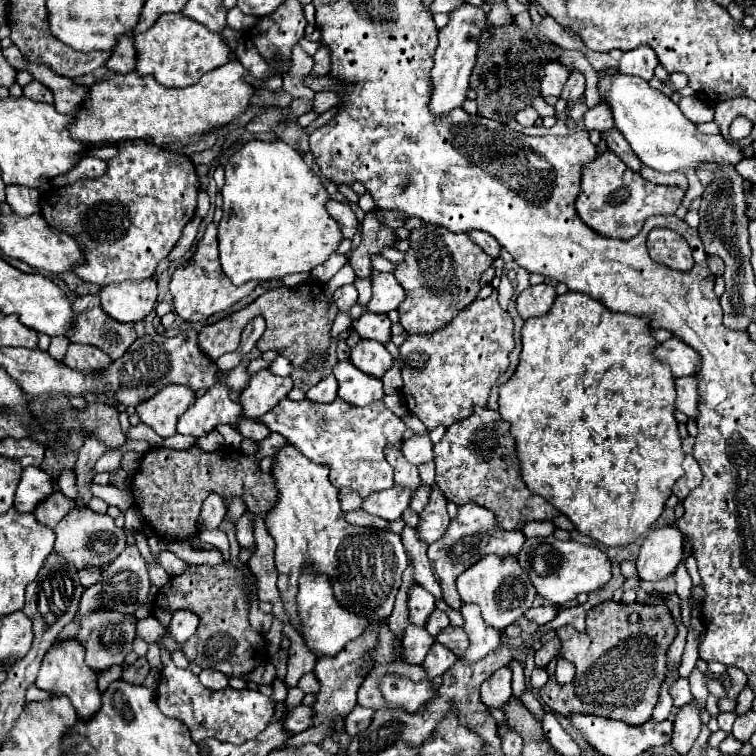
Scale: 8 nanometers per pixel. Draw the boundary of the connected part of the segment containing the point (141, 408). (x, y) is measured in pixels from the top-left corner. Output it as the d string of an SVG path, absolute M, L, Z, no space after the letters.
M168 385L152 399L146 399L136 407L140 421L152 427L160 437L172 437L176 433L178 417L194 403L194 391L180 385Z

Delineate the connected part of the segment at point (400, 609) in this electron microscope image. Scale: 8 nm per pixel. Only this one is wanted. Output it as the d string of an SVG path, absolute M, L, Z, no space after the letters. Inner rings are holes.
M410 567L404 571L402 579L404 579L404 583L402 583L398 595L396 595L394 611L392 611L392 615L386 619L388 625L390 625L390 629L392 629L392 633L396 633L398 637L402 637L402 629L404 629L406 623L408 623L408 607L406 607L406 599L408 599L408 587L414 583L414 579L412 579L412 569L410 569Z

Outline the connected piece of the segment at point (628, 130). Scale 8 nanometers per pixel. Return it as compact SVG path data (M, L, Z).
M604 75L598 81L600 103L608 105L614 117L614 127L624 135L640 161L656 171L680 171L684 167L696 169L704 161L714 163L738 163L742 161L742 149L734 147L722 135L704 135L688 121L676 103L662 91L652 89L648 81L632 75Z

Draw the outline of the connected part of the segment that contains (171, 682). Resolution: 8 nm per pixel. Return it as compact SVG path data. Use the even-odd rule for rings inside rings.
M162 651L162 663L164 669L156 691L156 703L166 717L182 719L188 725L194 743L200 743L206 737L216 737L232 745L242 745L244 741L254 739L258 733L262 733L270 723L276 705L270 697L250 689L236 691L226 687L222 691L212 691L204 687L190 669L178 669L166 651Z

